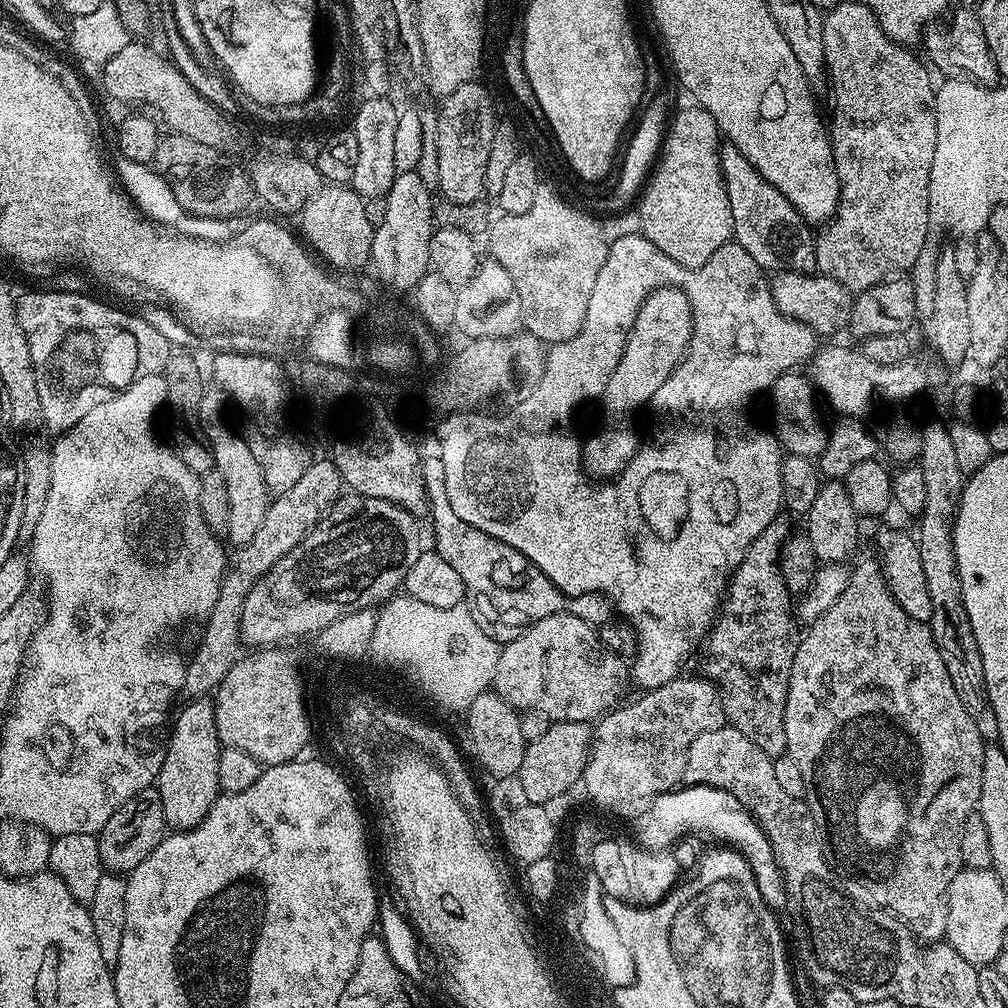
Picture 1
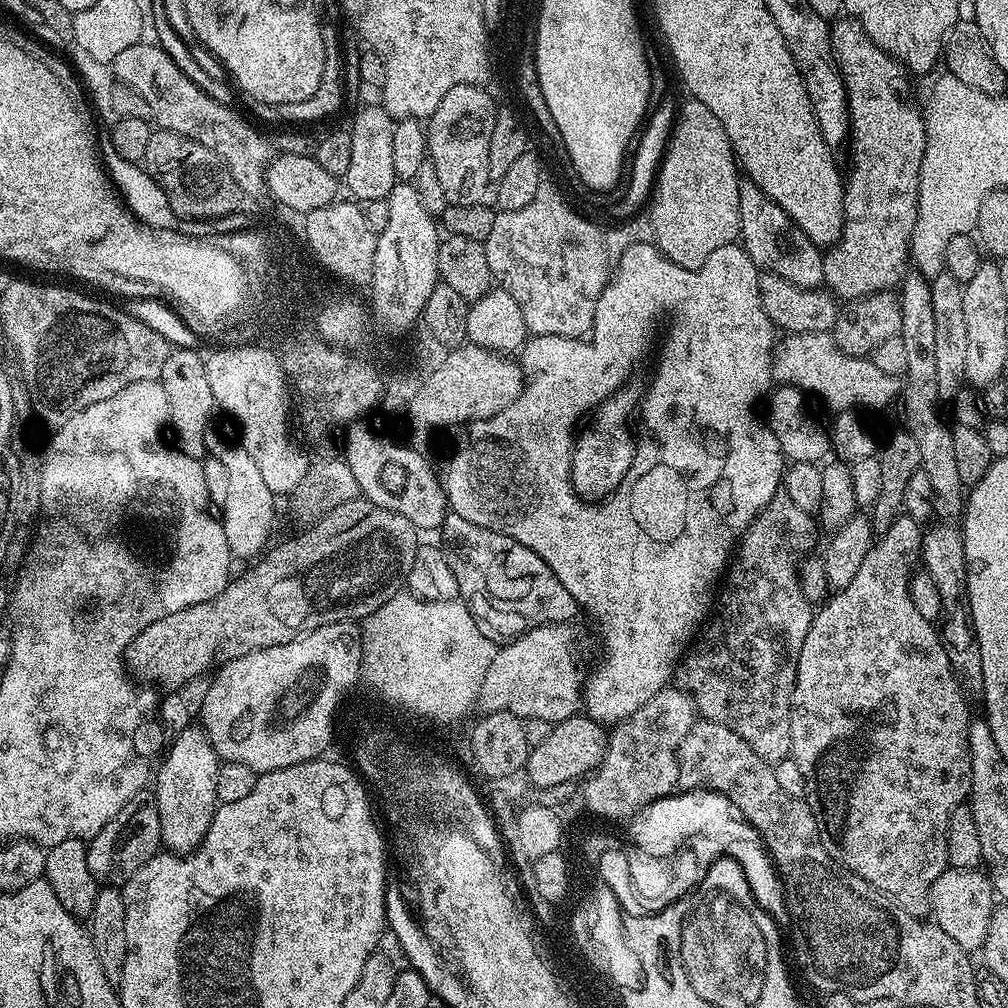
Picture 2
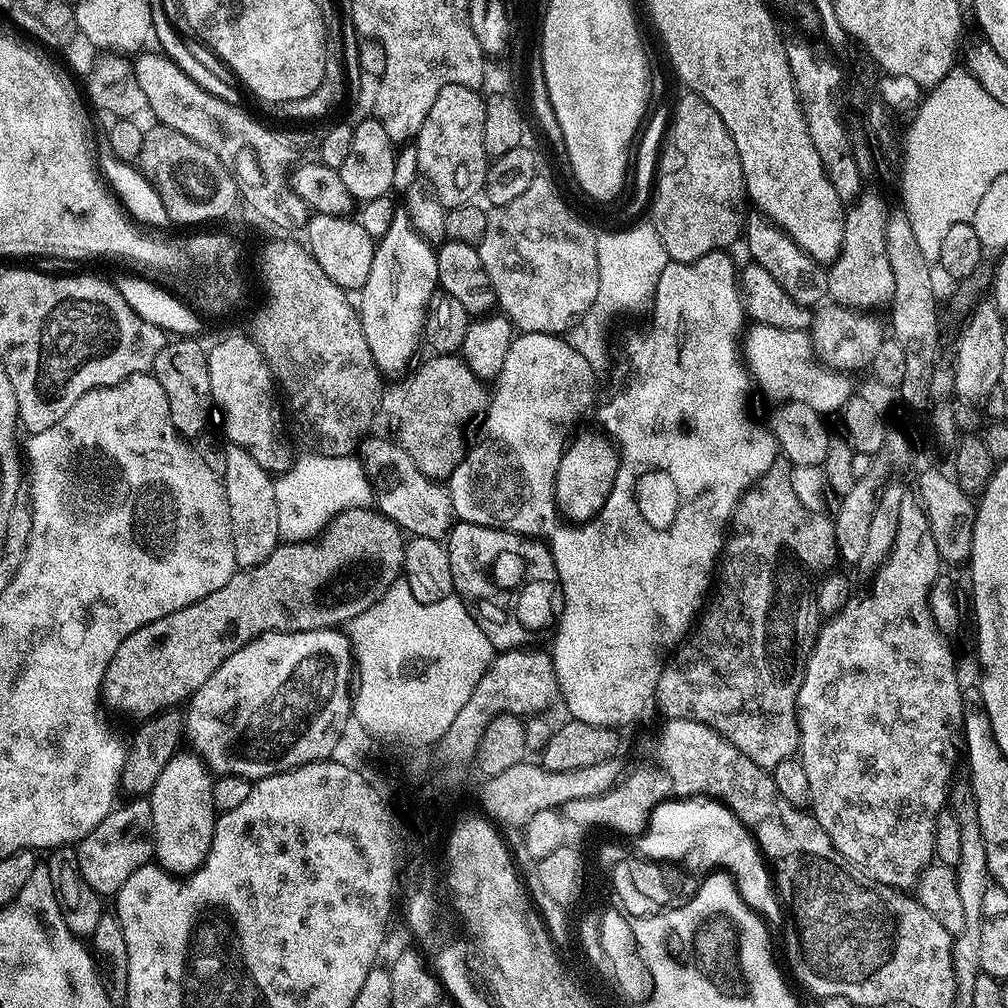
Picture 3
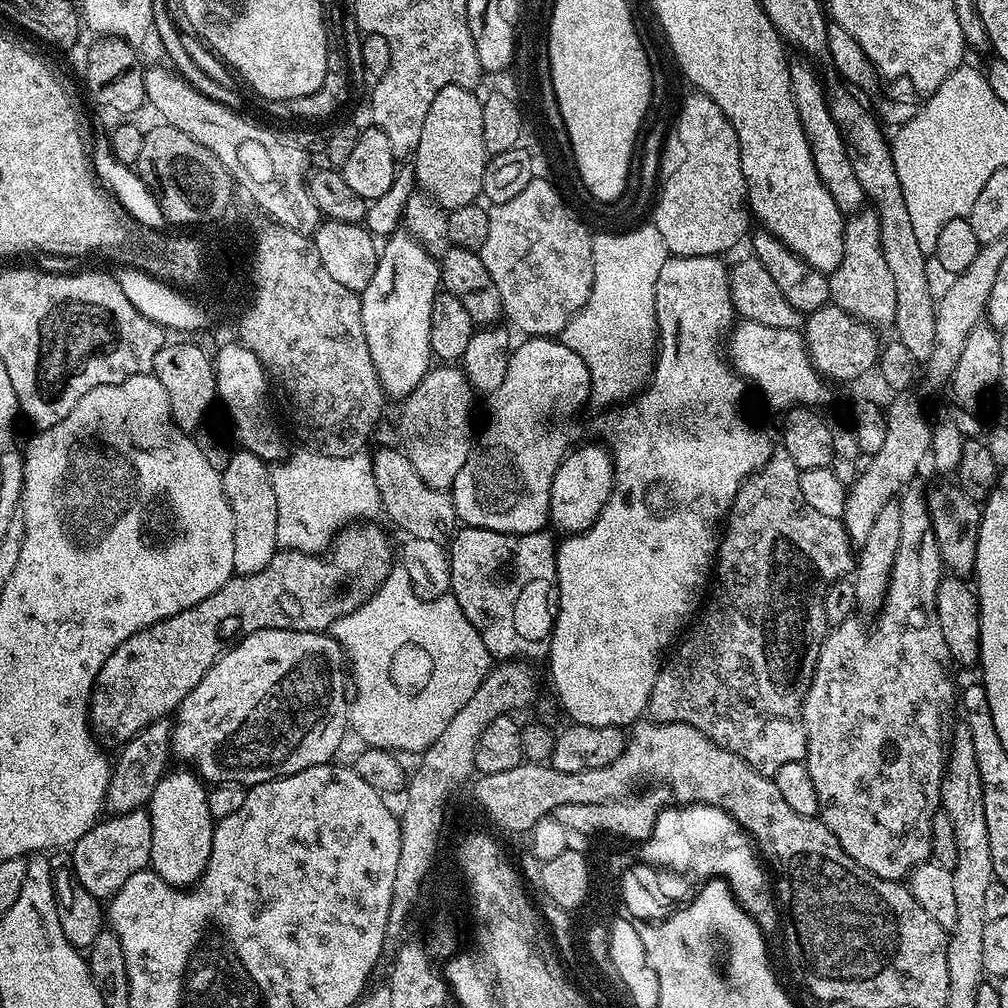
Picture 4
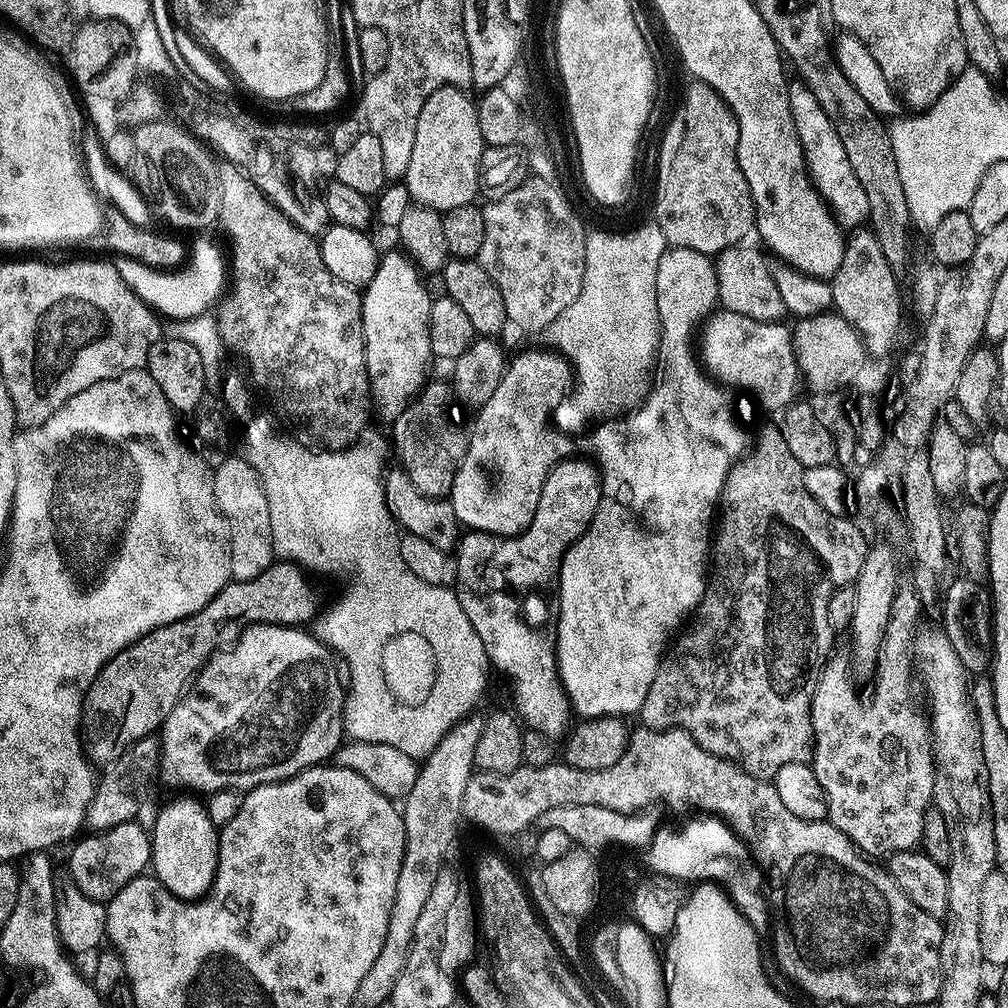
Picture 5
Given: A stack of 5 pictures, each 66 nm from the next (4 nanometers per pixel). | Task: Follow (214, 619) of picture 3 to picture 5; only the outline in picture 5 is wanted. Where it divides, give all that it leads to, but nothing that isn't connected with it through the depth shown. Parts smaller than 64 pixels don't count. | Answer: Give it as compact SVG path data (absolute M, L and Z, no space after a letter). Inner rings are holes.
M273 562L256 578L232 580L202 610L156 628L122 649L97 674L80 704L78 731L85 757L93 765L105 766L116 760L133 741L155 733L184 695L193 674L217 651L216 628L240 619L258 624L307 625L304 623L317 615L318 607L303 575L291 562Z

